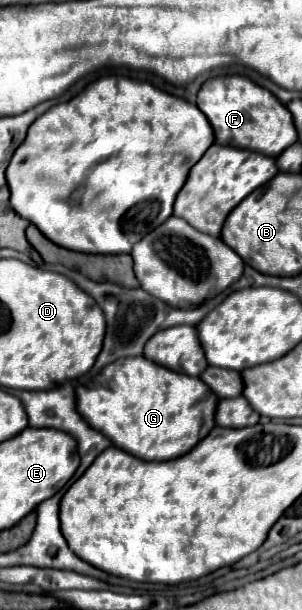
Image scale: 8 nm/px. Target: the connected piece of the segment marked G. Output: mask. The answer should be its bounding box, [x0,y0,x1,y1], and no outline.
[76,356,218,460]

